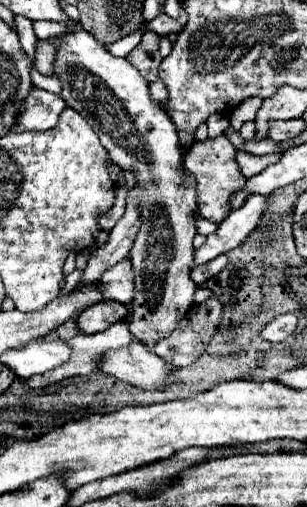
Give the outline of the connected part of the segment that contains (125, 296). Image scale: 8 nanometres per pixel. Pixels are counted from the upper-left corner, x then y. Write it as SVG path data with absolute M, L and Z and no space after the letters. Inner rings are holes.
M129 259L107 269L105 277L101 277L101 295L103 299L119 301L123 305L131 305L133 299L133 269Z

